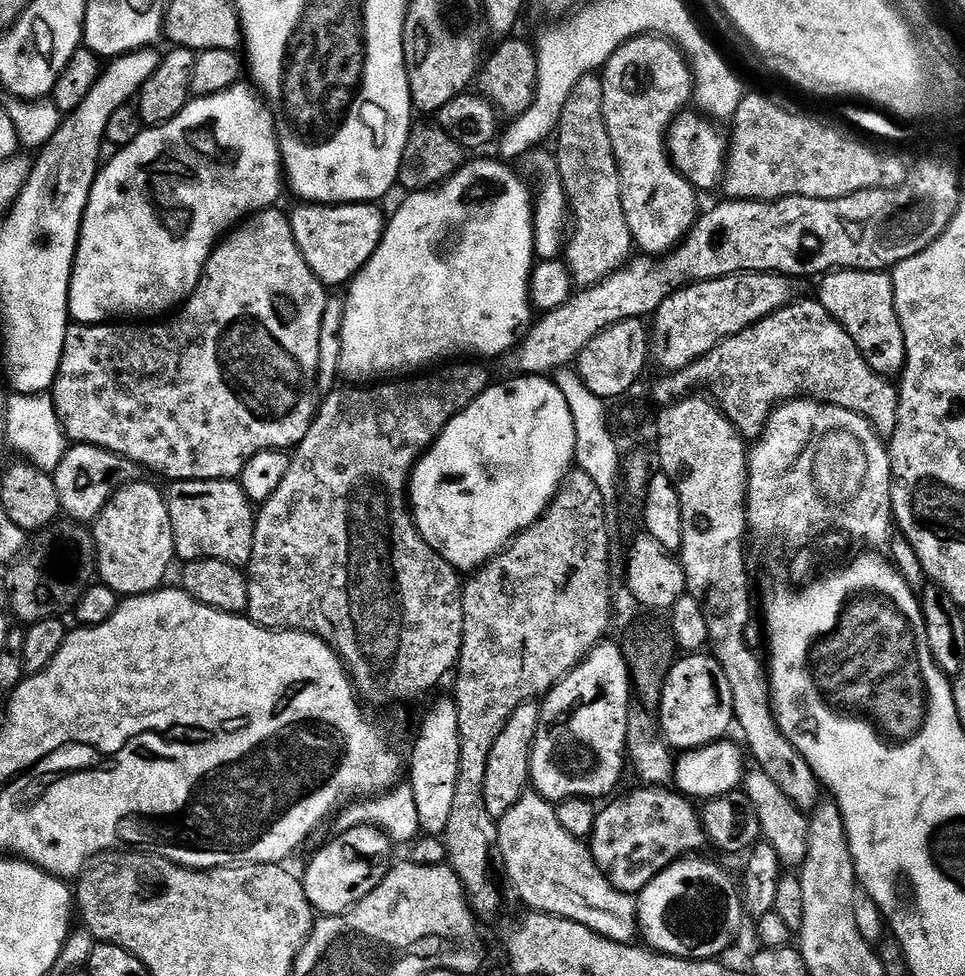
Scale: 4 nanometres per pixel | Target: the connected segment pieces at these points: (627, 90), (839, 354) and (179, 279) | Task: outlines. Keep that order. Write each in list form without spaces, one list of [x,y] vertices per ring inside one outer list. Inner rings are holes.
[[[657,35],[638,36],[626,41],[603,66],[602,110],[606,130],[610,134],[610,146],[618,166],[622,210],[626,222],[632,220],[628,227],[630,234],[636,232],[636,228],[644,228],[644,232],[656,232],[656,228],[664,228],[664,232],[668,232],[668,228],[680,228],[680,232],[687,236],[698,219],[698,192],[691,181],[678,172],[669,160],[666,145],[668,129],[676,116],[693,103],[693,75],[685,53],[671,40]]]
[[[812,298],[812,300],[797,299],[795,302],[788,304],[785,308],[779,309],[777,312],[770,314],[764,320],[760,320],[757,324],[750,325],[748,328],[742,330],[736,336],[730,337],[728,340],[721,341],[716,348],[710,350],[700,360],[686,366],[680,372],[674,372],[663,377],[665,380],[661,382],[656,388],[656,400],[660,406],[667,406],[675,404],[675,402],[682,400],[689,394],[695,393],[697,390],[704,390],[700,388],[709,388],[713,392],[715,403],[718,405],[725,418],[737,429],[745,441],[752,442],[764,435],[764,428],[768,424],[768,417],[772,415],[773,408],[793,399],[793,398],[807,398],[809,400],[816,400],[822,404],[832,404],[835,408],[844,408],[850,406],[850,411],[858,408],[862,410],[862,416],[866,417],[876,430],[877,436],[881,438],[890,438],[894,434],[894,426],[898,422],[898,402],[900,401],[900,393],[897,385],[891,379],[880,376],[874,369],[872,369],[866,362],[864,352],[858,346],[854,346],[854,338],[850,338],[850,334],[846,334],[846,330],[842,330],[840,323],[829,314],[823,306],[821,306],[819,299]],[[862,384],[862,388],[866,388],[868,392],[872,392],[868,398],[868,402],[858,402],[854,396],[856,388]]]
[[[237,82],[232,85],[231,88],[225,88],[222,92],[213,92],[210,96],[196,96],[188,101],[188,105],[183,108],[173,120],[166,122],[165,124],[157,124],[155,126],[148,126],[143,129],[144,133],[141,136],[136,136],[112,161],[105,163],[101,167],[100,171],[96,174],[96,181],[94,186],[90,190],[90,198],[88,199],[88,205],[84,211],[84,221],[80,227],[80,242],[76,245],[76,257],[72,263],[72,281],[70,282],[70,290],[68,291],[68,314],[69,317],[77,324],[107,324],[109,322],[124,322],[129,318],[140,318],[136,316],[148,316],[144,318],[156,318],[161,314],[171,313],[173,310],[179,309],[183,305],[184,301],[192,295],[200,286],[201,280],[204,279],[204,273],[209,267],[210,261],[214,256],[214,249],[221,243],[222,237],[233,231],[247,217],[249,214],[255,214],[257,212],[263,212],[264,209],[273,207],[277,203],[276,199],[280,196],[280,191],[285,191],[286,177],[284,175],[284,169],[282,167],[282,157],[280,154],[280,141],[276,139],[274,132],[274,117],[271,111],[266,110],[266,101],[259,91],[251,83],[243,84],[243,82]]]

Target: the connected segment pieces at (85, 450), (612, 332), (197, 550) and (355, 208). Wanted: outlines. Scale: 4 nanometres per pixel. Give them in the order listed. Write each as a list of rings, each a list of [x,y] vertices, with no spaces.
[[[77,443],[67,449],[55,472],[51,473],[54,486],[58,490],[60,512],[69,520],[87,525],[91,525],[100,517],[106,505],[120,489],[137,483],[141,479],[140,475],[140,465],[130,462],[126,457],[93,444]]]
[[[637,318],[623,320],[614,326],[603,329],[593,335],[591,342],[584,347],[578,361],[578,375],[590,392],[605,402],[611,402],[615,396],[624,396],[636,384],[636,379],[650,364],[650,332],[645,321]]]
[[[177,480],[167,487],[174,546],[181,561],[221,560],[237,566],[247,565],[252,557],[256,512],[252,501],[238,491],[236,480]]]
[[[304,202],[299,206],[301,208],[291,209],[290,219],[294,242],[298,242],[302,258],[306,258],[312,273],[329,289],[336,290],[339,284],[347,285],[360,275],[364,265],[371,260],[376,247],[380,245],[386,227],[386,216],[372,202],[335,206]]]

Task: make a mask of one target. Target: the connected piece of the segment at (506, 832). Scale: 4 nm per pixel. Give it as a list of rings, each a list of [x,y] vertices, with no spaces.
[[[534,790],[525,791],[524,797],[520,799],[507,814],[499,817],[498,820],[500,826],[500,833],[498,834],[498,842],[500,843],[500,849],[502,850],[502,858],[504,859],[504,871],[508,873],[508,882],[511,891],[517,892],[520,895],[520,900],[524,904],[529,904],[531,911],[536,914],[543,914],[546,916],[561,916],[563,920],[572,920],[575,924],[581,924],[582,926],[588,927],[590,930],[600,936],[605,936],[606,939],[612,940],[616,944],[627,944],[631,945],[632,940],[637,939],[638,936],[638,921],[636,918],[636,906],[637,901],[633,899],[627,892],[619,892],[614,885],[610,883],[606,877],[602,874],[602,870],[598,870],[598,866],[594,862],[592,857],[592,849],[583,839],[568,834],[564,827],[558,822],[558,814],[554,807],[553,801],[543,800],[542,797]]]

